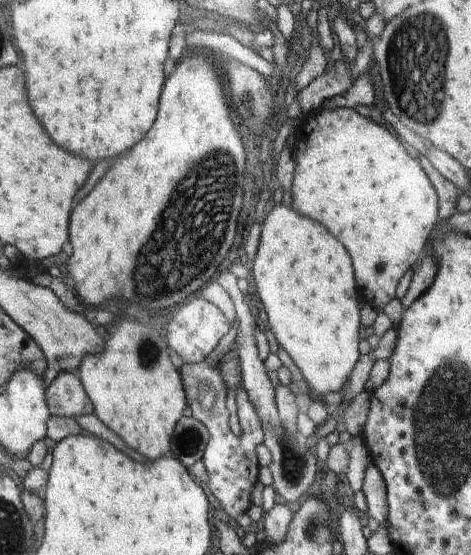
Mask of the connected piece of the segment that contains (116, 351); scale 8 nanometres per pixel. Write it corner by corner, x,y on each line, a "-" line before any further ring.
122,319
118,323
115,320
108,328
104,351
84,355
75,374
92,403
96,417
106,427
112,429
129,447
152,461
169,455
172,431
187,407
184,387
179,371
176,371
174,367
175,364
171,348
166,344
165,337
162,337
155,327
150,329
136,319

